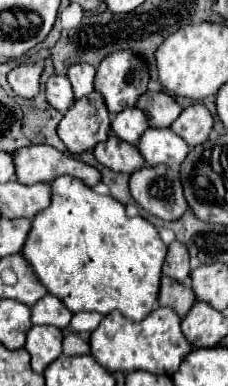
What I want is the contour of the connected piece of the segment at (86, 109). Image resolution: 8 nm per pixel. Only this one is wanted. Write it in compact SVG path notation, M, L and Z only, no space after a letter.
M93 90L89 96L75 100L65 112L57 132L73 154L91 150L99 142L107 140L111 132L111 118L103 96Z

